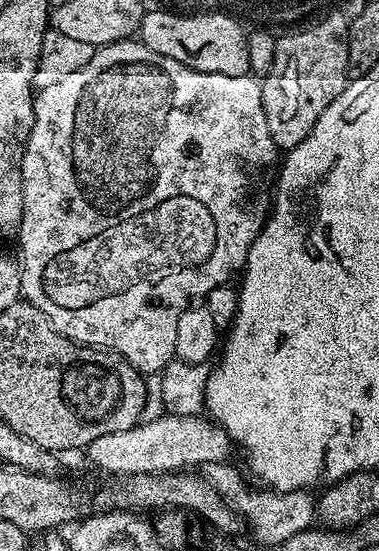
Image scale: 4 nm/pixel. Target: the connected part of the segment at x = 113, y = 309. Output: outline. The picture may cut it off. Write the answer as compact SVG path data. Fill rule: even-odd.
M139 40L110 42L94 49L91 60L87 60L79 72L63 76L63 80L51 84L51 88L37 90L33 111L35 124L23 156L23 224L19 235L24 301L39 308L39 312L48 316L50 324L72 342L111 350L127 359L142 375L164 371L176 352L176 322L180 314L194 300L204 299L215 288L226 285L232 274L240 275L244 271L247 252L269 217L271 183L279 151L275 140L271 140L271 128L267 128L261 82L249 74L223 76L192 70L179 64L179 60L171 60L171 56L151 52L151 48Z

